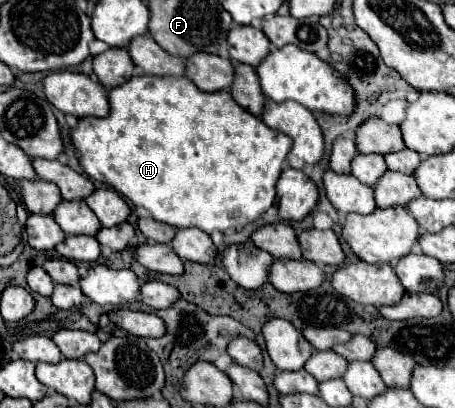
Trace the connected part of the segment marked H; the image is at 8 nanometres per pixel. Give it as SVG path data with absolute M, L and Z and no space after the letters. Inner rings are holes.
M133 75L123 87L115 87L107 93L109 97L109 115L107 117L81 117L77 121L77 127L69 131L69 139L77 151L79 157L79 165L83 167L83 171L95 179L101 181L105 185L109 185L111 189L115 189L117 193L121 193L123 197L127 197L135 207L143 207L149 211L149 215L155 221L163 221L167 225L173 225L177 229L181 227L199 227L205 233L211 231L227 231L227 229L237 229L237 227L245 227L247 223L255 221L261 213L265 213L273 201L275 201L275 183L281 175L281 167L287 159L287 153L291 149L291 137L287 137L281 131L275 131L271 127L267 127L259 117L251 115L249 111L245 111L243 107L239 107L229 91L215 91L215 93L203 93L199 91L187 77L153 77L153 75Z

